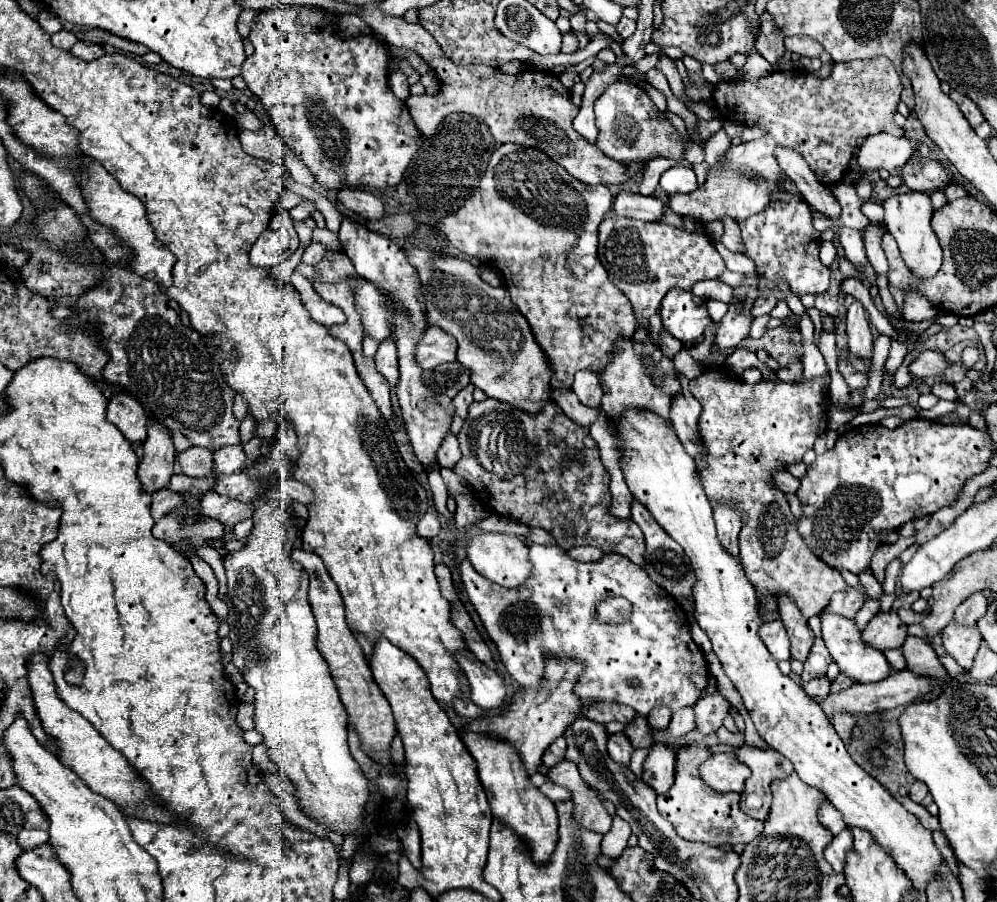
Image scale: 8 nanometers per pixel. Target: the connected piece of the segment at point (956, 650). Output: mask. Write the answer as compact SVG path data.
M951 622L943 628L943 646L949 656L953 656L959 666L969 670L973 666L973 658L981 644L981 634L975 626L959 626L957 622Z

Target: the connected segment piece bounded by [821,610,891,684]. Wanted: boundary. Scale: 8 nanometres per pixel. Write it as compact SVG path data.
M823 610L821 614L821 630L823 630L823 640L825 646L829 650L829 654L833 656L833 660L837 662L839 670L849 676L855 684L865 684L865 682L879 682L879 678L887 678L891 674L891 666L887 662L887 658L883 656L883 652L873 650L871 646L863 644L861 640L861 632L857 630L855 622L849 618L841 618L835 614L827 614Z

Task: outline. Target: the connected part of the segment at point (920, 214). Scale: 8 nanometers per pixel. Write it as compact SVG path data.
M907 192L889 198L885 204L885 228L895 236L901 256L909 270L921 278L935 276L937 270L941 268L941 244L935 238L935 232L931 230L931 216L933 216L933 206L931 206L931 196L927 192Z

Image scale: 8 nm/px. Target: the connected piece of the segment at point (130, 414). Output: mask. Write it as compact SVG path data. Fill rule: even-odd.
M115 392L107 404L107 420L119 426L123 436L131 442L145 440L147 436L147 412L127 392Z

